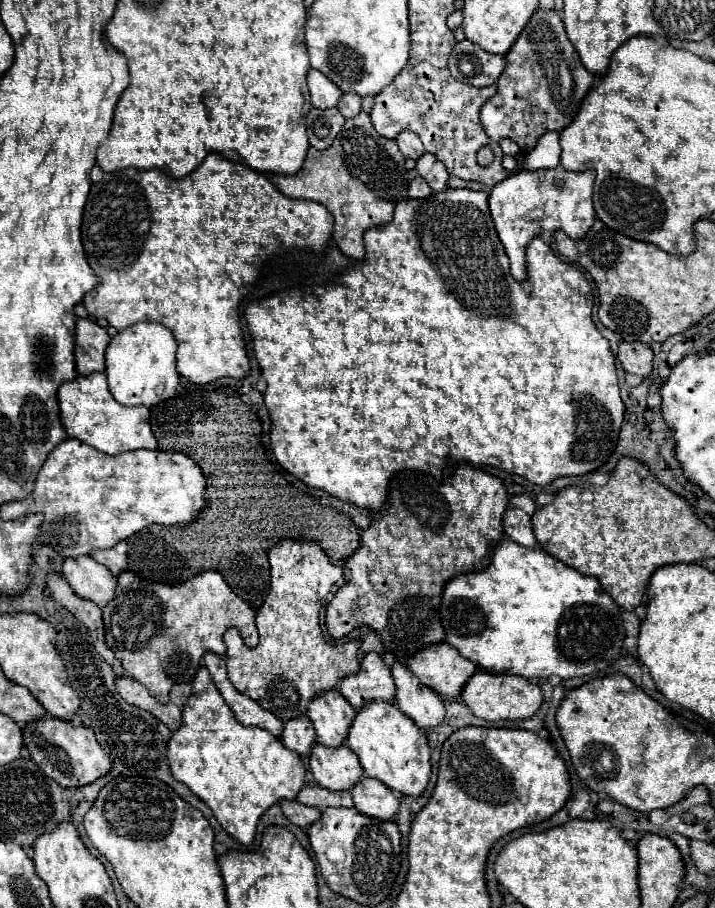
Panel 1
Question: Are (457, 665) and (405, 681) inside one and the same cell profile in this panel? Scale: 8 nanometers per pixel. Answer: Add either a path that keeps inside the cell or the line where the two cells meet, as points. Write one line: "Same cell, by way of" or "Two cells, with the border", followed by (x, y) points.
Two cells, with the border (406, 665), (426, 687), (433, 689), (439, 694)

